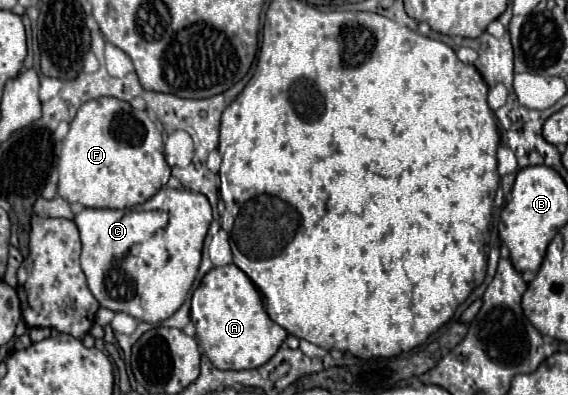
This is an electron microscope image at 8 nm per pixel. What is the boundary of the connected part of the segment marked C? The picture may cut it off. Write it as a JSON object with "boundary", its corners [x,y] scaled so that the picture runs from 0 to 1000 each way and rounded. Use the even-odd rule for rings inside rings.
{"boundary":[[[283,476],[266,506],[245,522],[227,522],[217,532],[146,527],[132,547],[132,567],[146,613],[143,678],[167,759],[181,780],[231,795],[252,815],[287,815],[315,785],[347,699],[357,608],[371,567],[371,516],[357,491]]]}

